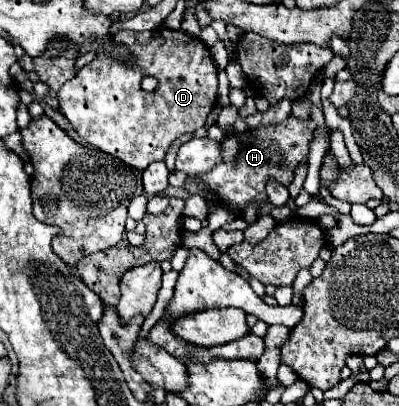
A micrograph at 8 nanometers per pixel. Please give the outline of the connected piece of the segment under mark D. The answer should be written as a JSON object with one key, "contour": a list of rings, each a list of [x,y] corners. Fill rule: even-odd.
{"contour":[[[167,27],[143,33],[119,31],[119,41],[123,41],[133,53],[131,65],[121,61],[107,61],[107,57],[95,57],[73,79],[69,79],[63,89],[59,89],[57,101],[61,113],[91,147],[143,171],[149,163],[163,161],[169,145],[177,137],[193,133],[205,125],[205,119],[217,101],[217,67],[209,47],[199,37],[187,35],[183,31],[173,31]],[[145,76],[153,76],[159,81],[155,91],[147,93],[141,89],[141,79]]]}

